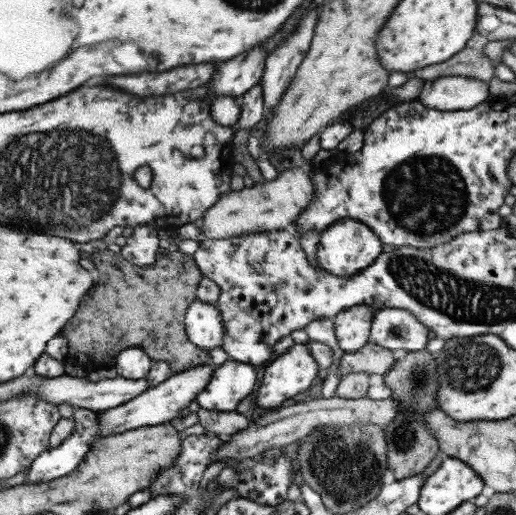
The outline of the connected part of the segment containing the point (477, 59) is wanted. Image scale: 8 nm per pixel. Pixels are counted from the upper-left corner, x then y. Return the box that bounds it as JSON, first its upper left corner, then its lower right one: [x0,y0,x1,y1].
[438,47,495,82]

